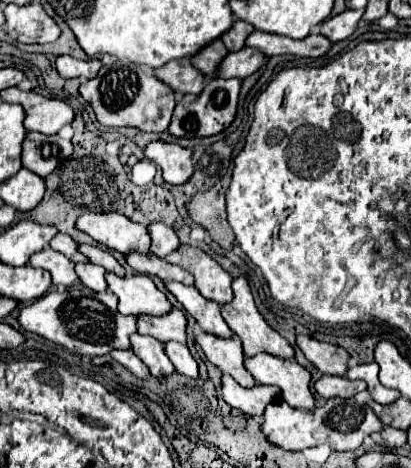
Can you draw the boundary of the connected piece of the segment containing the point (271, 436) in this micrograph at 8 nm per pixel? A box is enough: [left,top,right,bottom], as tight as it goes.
[261,399,383,451]

